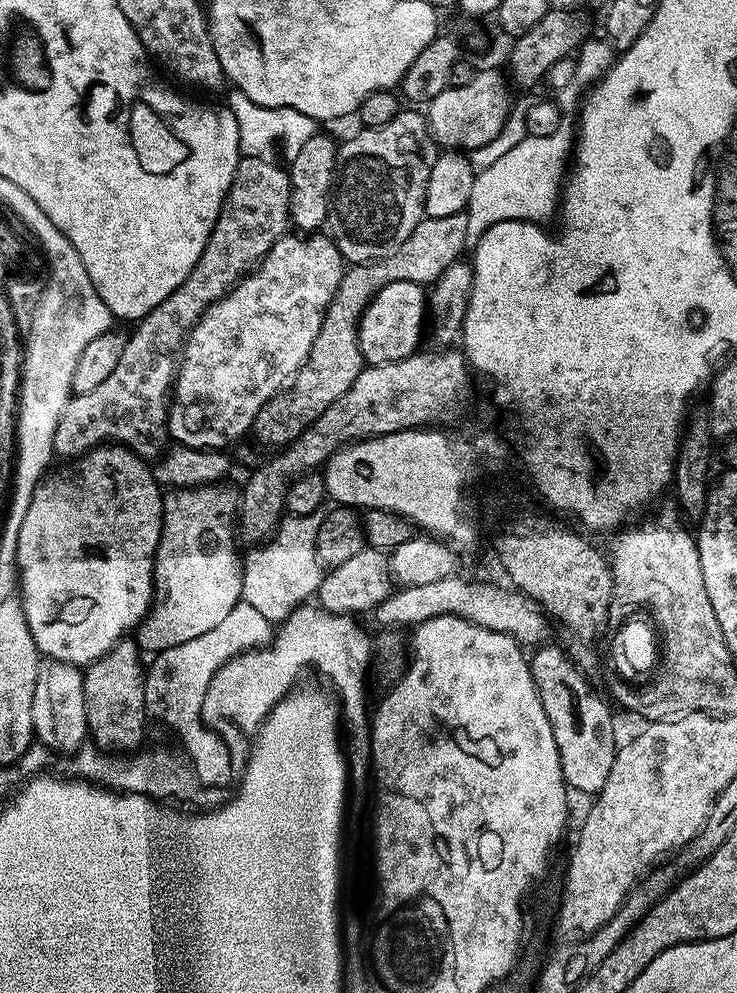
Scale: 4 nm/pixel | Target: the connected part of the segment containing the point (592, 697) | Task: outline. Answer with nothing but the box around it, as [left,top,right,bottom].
[531,647,618,794]

